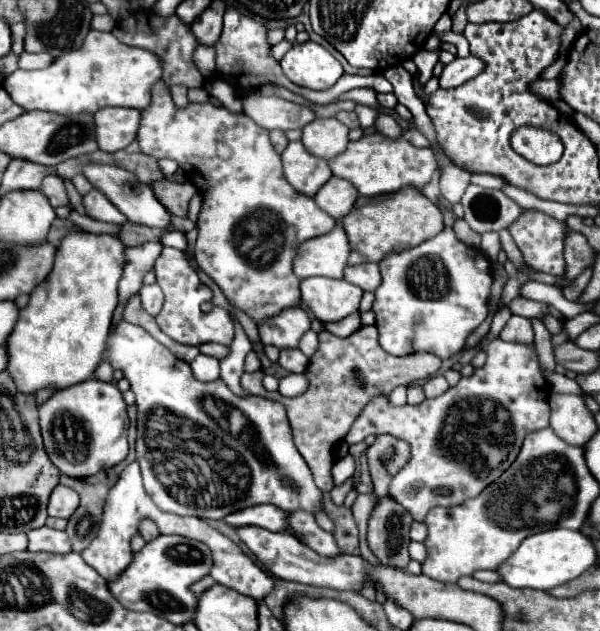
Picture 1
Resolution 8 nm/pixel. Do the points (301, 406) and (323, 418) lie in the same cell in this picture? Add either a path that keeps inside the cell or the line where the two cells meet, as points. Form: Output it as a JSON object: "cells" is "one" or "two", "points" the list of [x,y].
{"cells":"one","points":[[311,417]]}

